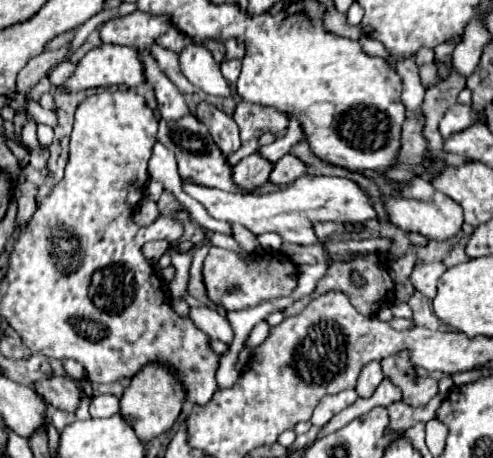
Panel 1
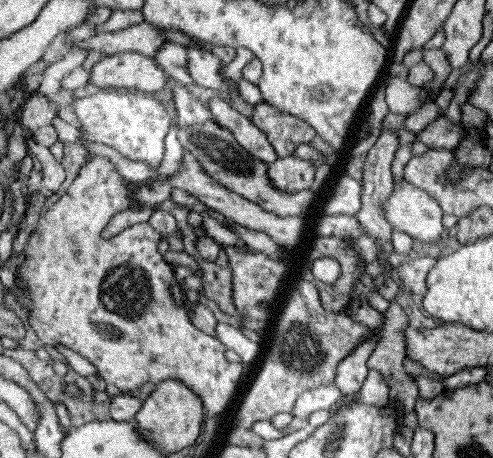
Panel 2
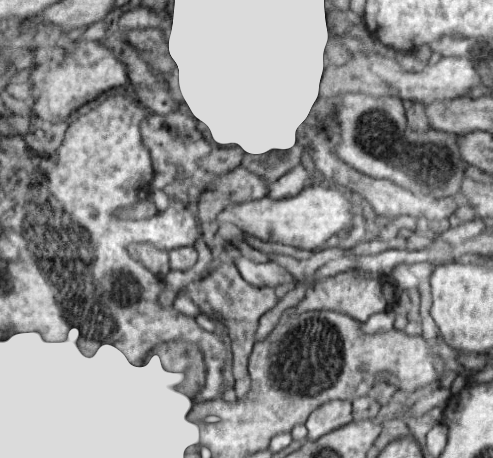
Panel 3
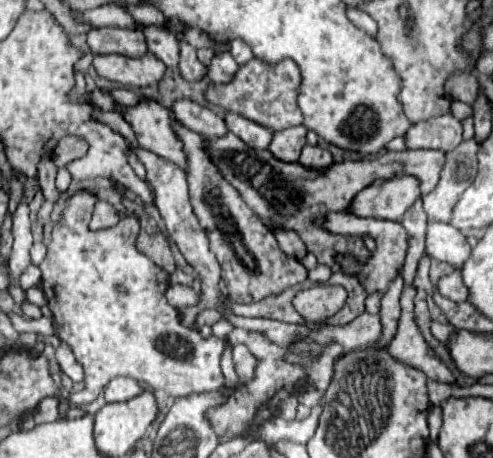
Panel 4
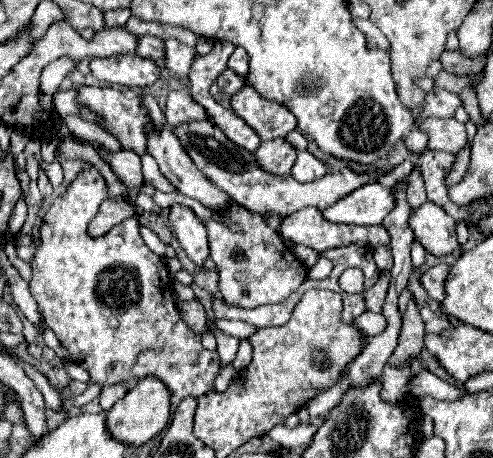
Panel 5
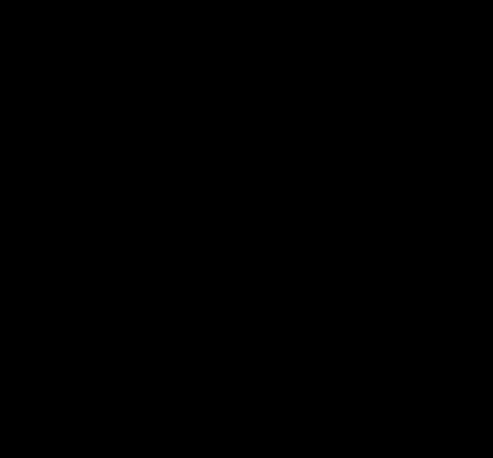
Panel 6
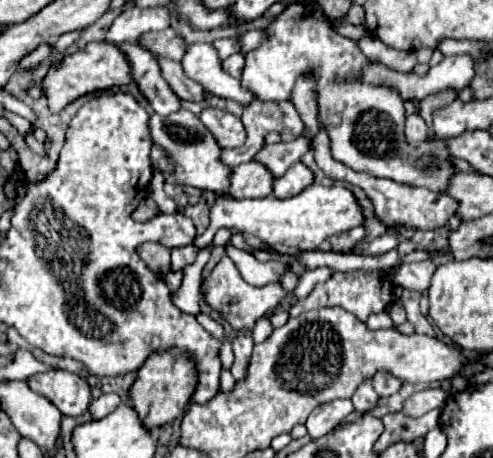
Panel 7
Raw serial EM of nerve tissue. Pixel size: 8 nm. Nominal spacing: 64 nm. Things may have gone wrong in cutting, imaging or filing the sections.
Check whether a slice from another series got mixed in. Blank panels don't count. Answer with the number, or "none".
none

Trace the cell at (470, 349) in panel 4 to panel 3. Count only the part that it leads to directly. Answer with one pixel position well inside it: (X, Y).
(289, 381)

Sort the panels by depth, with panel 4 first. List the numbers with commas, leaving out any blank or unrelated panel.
4, 5, 2, 1, 7, 3

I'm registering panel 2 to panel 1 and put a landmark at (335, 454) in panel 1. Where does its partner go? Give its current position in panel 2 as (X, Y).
(320, 454)

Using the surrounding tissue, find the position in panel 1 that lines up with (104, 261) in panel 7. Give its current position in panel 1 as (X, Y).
(101, 264)

